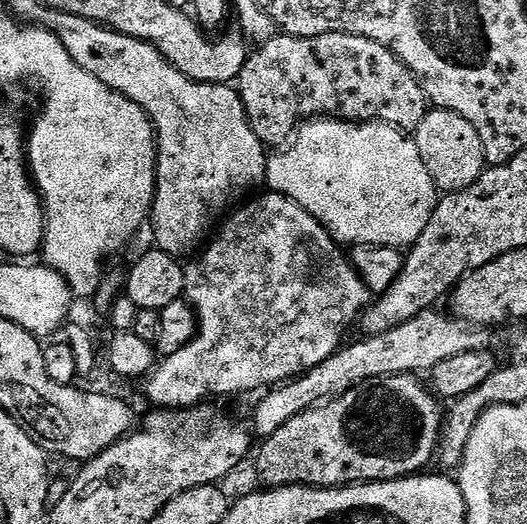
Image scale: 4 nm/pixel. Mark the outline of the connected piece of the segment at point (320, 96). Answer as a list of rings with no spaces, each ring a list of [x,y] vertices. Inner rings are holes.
[[[276,33],[257,47],[256,51],[254,48],[248,54],[241,69],[237,90],[253,133],[268,148],[282,148],[296,134],[295,126],[299,122],[302,124],[316,117],[342,119],[348,123],[378,121],[398,127],[404,133],[413,133],[427,116],[429,100],[417,77],[388,47],[377,41],[349,33],[325,33],[321,37],[293,37]]]

